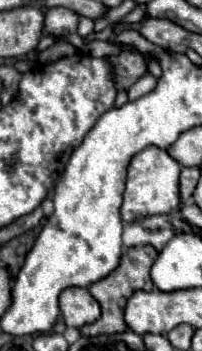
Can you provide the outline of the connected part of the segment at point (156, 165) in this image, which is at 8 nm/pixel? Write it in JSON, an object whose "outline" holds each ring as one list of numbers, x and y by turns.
{"outline":[[147,147,139,155,135,155,127,167,127,185,123,193,123,207,121,217,125,223,135,221,143,215,157,215,157,213,171,213,179,207,179,171,181,165,165,151,157,147]]}

